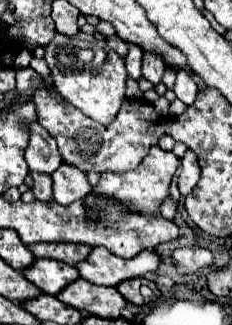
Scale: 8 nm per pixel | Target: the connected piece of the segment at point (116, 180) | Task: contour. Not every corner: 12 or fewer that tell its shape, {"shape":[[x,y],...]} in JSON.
{"shape":[[153,145],[137,169],[101,173],[95,193],[157,213],[177,155]]}

